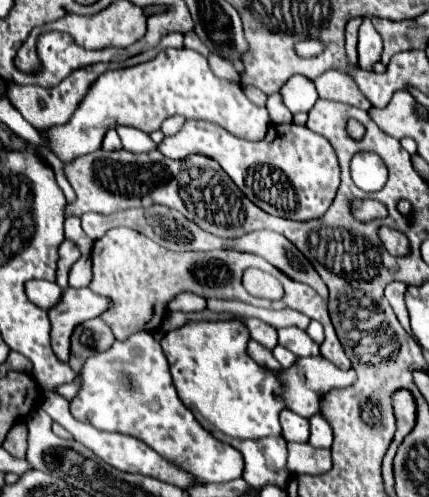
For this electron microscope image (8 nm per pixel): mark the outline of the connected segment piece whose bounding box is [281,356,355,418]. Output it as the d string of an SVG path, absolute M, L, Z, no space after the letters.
M322 356L299 358L293 366L281 370L281 382L283 382L283 400L289 410L297 410L305 418L313 416L319 412L319 400L323 398L325 392L331 388L341 388L349 386L355 382L355 370L343 372L339 368L333 368L327 359Z

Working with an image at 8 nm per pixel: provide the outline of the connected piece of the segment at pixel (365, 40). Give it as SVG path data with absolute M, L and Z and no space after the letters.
M365 18L359 28L359 64L371 70L371 64L381 60L381 52L383 52L381 36L377 36L377 30L373 28L371 20Z

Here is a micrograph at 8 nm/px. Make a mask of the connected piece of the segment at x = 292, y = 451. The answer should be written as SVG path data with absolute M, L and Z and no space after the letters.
M287 444L287 468L291 474L325 474L331 468L331 452L329 450L317 450L309 444Z

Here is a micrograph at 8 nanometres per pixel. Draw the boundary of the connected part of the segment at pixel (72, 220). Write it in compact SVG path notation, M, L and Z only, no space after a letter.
M71 216L64 222L64 236L66 239L73 240L81 250L81 257L89 257L94 242L89 239L81 228L81 219Z

